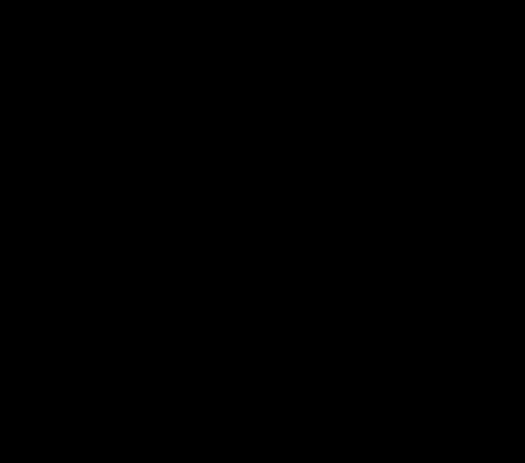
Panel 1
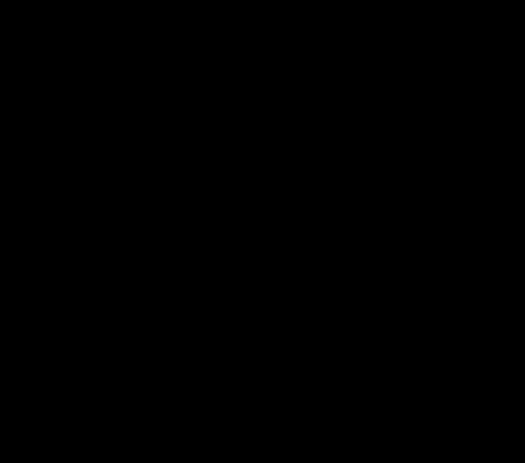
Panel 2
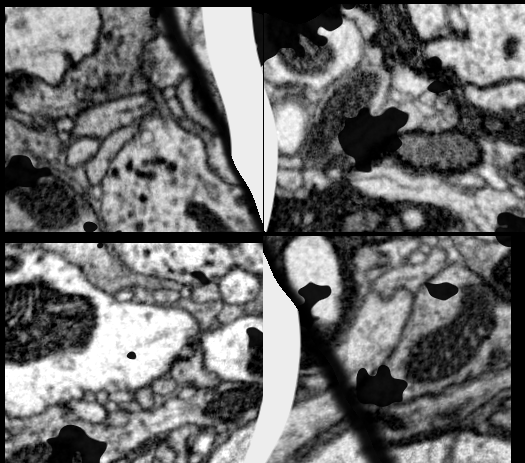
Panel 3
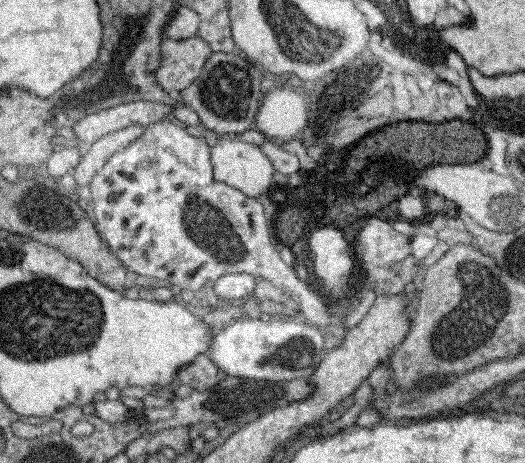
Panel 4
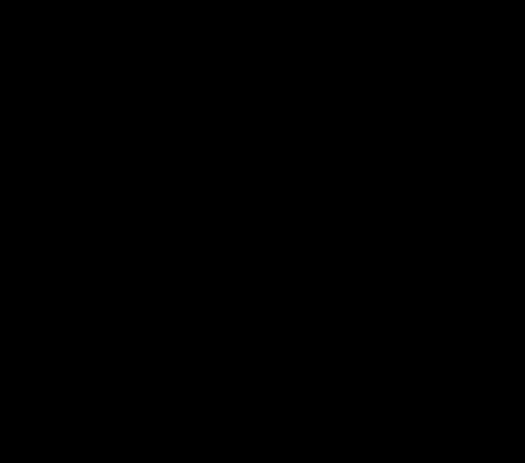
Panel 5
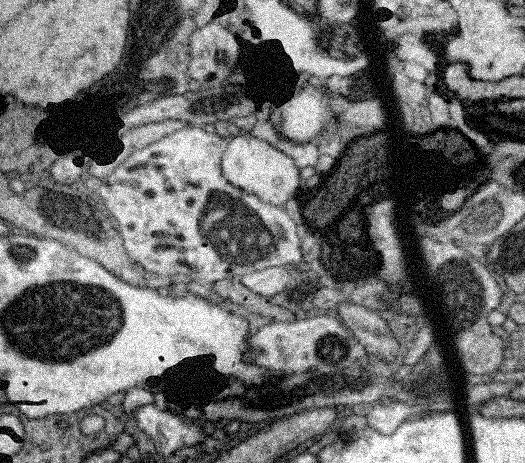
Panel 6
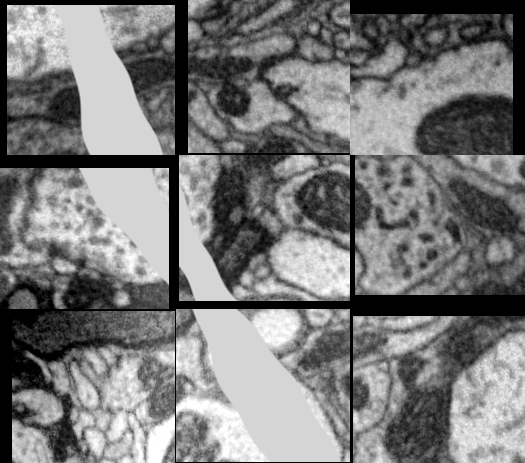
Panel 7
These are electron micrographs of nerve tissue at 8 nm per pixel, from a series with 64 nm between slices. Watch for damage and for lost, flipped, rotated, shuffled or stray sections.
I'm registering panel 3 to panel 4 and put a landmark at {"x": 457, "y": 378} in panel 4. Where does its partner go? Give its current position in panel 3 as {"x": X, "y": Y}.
{"x": 436, "y": 395}

